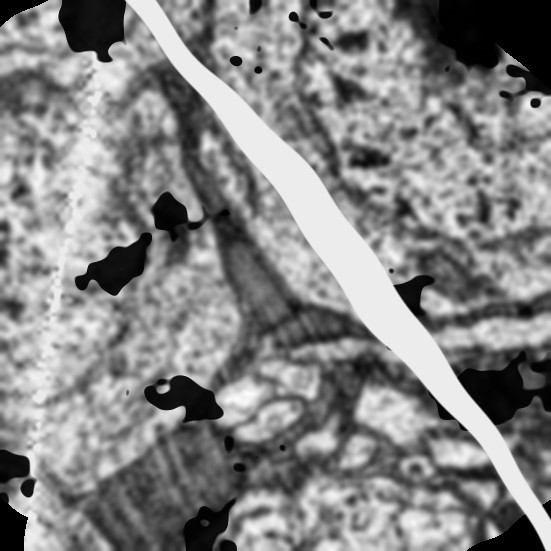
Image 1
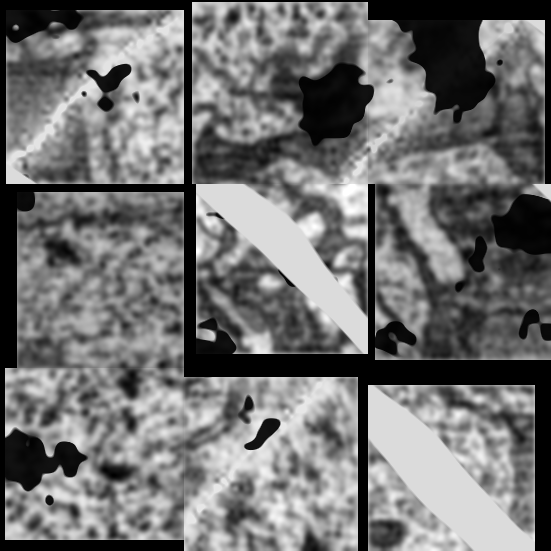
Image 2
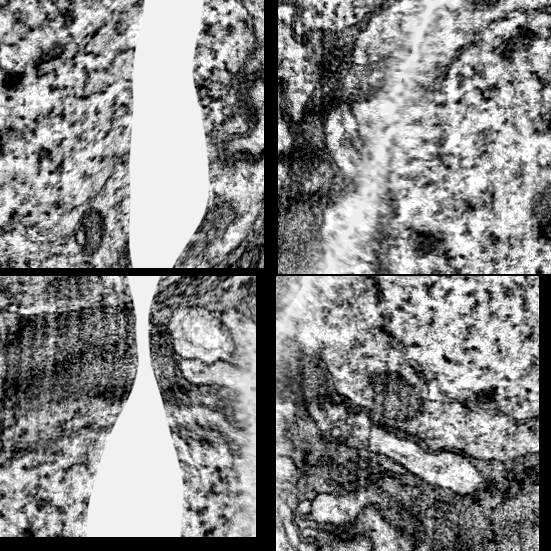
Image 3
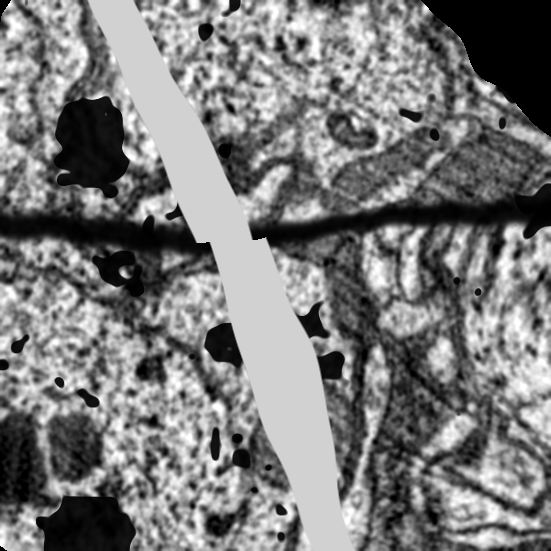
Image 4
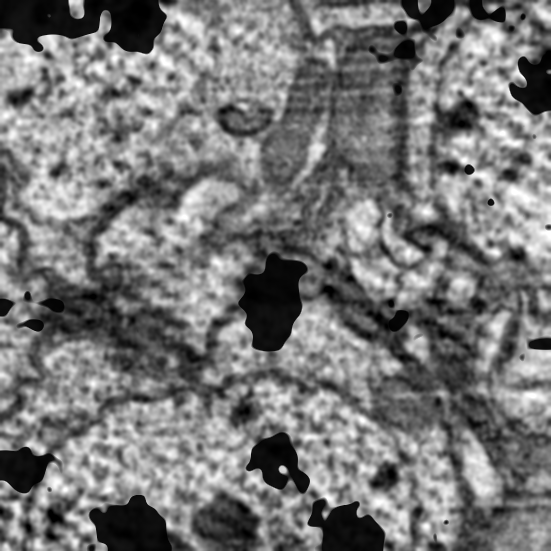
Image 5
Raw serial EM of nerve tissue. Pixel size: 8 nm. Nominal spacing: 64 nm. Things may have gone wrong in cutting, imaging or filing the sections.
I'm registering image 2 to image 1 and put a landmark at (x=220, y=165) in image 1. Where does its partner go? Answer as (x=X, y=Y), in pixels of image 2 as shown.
(x=295, y=173)

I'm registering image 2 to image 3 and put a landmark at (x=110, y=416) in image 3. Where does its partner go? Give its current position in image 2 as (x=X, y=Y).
(x=93, y=141)

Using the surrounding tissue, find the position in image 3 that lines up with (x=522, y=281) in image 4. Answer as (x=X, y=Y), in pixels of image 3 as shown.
(x=211, y=479)

